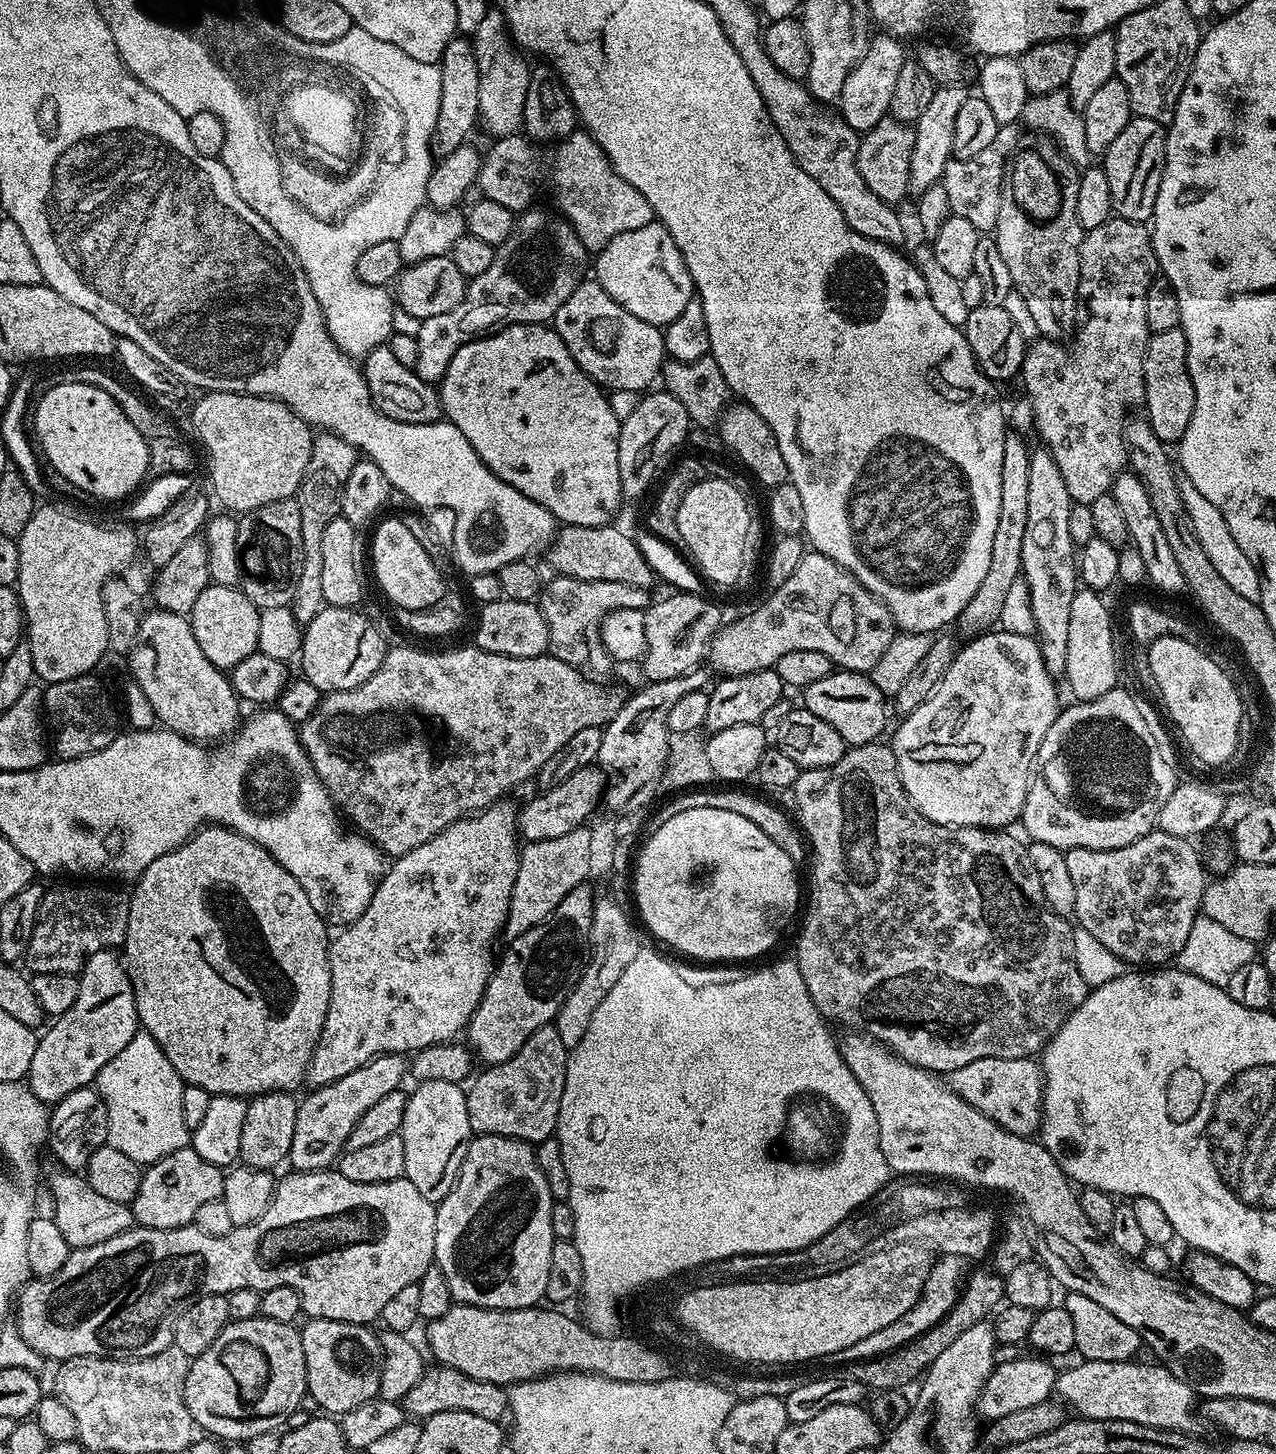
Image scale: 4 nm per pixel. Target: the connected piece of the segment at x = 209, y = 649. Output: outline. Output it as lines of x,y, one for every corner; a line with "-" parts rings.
209,583
202,594
198,594
198,602
194,602
190,613
194,638
198,638
198,646
202,646
202,654
214,662
221,670
230,670
242,662
251,652
258,649
258,618
260,609
239,587
231,588
221,584

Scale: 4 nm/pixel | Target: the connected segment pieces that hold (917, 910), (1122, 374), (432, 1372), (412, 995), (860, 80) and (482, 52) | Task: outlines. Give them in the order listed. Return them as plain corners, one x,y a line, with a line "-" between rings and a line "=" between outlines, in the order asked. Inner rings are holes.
873,742
871,744
857,744
849,747
834,766
825,768
805,768
800,773
798,782
790,789
792,800
800,801
800,809
795,812
798,817
799,827
810,845
810,860
812,856
812,889
806,892
806,907
804,912
804,925
800,928
800,933
796,936
796,956
794,955
794,967
802,970
802,982
806,982
806,990
810,990
810,998
814,1006
820,1011
825,1021
833,1022
837,1020
840,1024
845,1024
845,1029
855,1030
864,1033
865,1036
872,1036
880,1044
886,1045
896,1055
902,1057
906,1062
910,1062
919,1068
925,1068
927,1072
933,1074
947,1074
958,1070
962,1066
970,1066
970,1062
978,1062
978,1058
1006,1058
1007,1060
1027,1060
1035,1057
1048,1043
1052,1041
1052,1035
1060,1029
1066,1022
1066,1018
1089,994
1089,987
1086,982
1082,982
1082,974
1078,974
1078,962
1074,960
1074,934
1073,925
1065,917
1054,914
1042,894
1042,882
1038,870
1034,870
1034,862
1030,862
1030,854
1027,847
1019,844
1009,833
1004,830
989,830
986,828
955,828
953,824
935,824
930,822
917,810
910,802
906,790
900,781
896,759
891,747
884,742
=
1109,218
1102,222
1102,226
1087,229
1084,233
1084,241
1080,247
1080,285
1078,294
1082,301
1082,308
1088,311
1088,317
1081,319
1080,333
1076,336
1076,345
1073,348
1064,348
1060,342
1039,342
1040,344
1029,343
1024,353
1024,367
1022,369
1022,381
1024,380
1023,395
1030,400
1033,407
1034,432
1040,435
1039,443
1047,448
1048,452
1058,462
1058,470
1062,470
1062,482
1066,482
1066,490
1070,490
1070,498
1077,504
1091,505
1094,498
1102,498
1109,495
1112,490
1112,483
1120,477
1128,464
1128,445
1124,442
1124,425
1129,419
1128,408
1143,405
1144,402
1144,355
1148,345
1150,331
1146,316
1146,296
1150,290
1152,281
1158,276
1158,265
1156,255
1152,249
1152,233
1144,224
1136,224
1133,220
1122,220
=
444,1364
425,1367
422,1378
418,1378
418,1386
404,1396
402,1403
405,1413
412,1418
427,1418
443,1412
465,1412
500,1422
503,1416
505,1419
509,1415
508,1393
501,1385
470,1378
462,1374
462,1370
447,1368
=
505,798
492,804
483,812
477,812
471,816
454,822
430,842
422,842
422,846
414,846
406,854
395,857
390,867
385,871
380,884
374,890
374,898
370,898
370,906
343,930
335,933
334,939
328,946
328,961
330,962
330,1006
326,1010
326,1022
322,1022
322,1034
312,1051
312,1057
308,1063
307,1083
312,1086
329,1084
338,1078
346,1078
354,1070
358,1070
366,1062
370,1062
375,1056
387,1056
389,1054
415,1054
423,1048
429,1048
435,1044
447,1044
455,1041
456,1036
465,1031
474,1014
478,1010
478,1002
482,1002
482,994
486,990
488,980
492,976
494,956
492,960
492,943
504,931
504,923
508,920
510,910
510,894
514,890
514,878
518,878
518,866
520,865
521,837
518,835
518,808
511,804
511,799
=
880,34
880,37
869,43
866,54
850,70
846,82
842,82
842,90
838,97
838,115
858,134
868,132
878,122
889,115
894,98
894,85
898,79
898,73
902,70
906,53
899,39
887,34
=
489,10
481,25
470,36
478,58
479,123
484,124
492,138
515,136
524,127
522,110
526,106
526,86
530,86
530,64
524,61
525,53
514,43
504,13
-
524,55
524,56
523,56

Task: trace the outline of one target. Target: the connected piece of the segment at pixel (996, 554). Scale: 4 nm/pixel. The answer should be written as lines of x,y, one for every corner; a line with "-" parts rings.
1008,434
1004,437
1002,450
1002,506
998,510
998,527
994,530
994,546
990,549
990,570
986,570
986,578
978,586
974,598
962,610
958,627
964,638
975,638
991,629
999,621
1002,606
1005,605
1006,594
1016,580
1021,579
1022,573
1022,534
1026,530
1026,509
1030,499
1030,458
1032,457
1029,445
1024,445
1025,438
1020,434

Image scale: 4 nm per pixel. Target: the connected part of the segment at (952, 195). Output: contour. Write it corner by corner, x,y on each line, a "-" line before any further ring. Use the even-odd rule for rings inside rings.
1001,126
998,134
994,134
994,142
990,142
986,150
974,154
974,158
951,159
944,171
942,183
946,190
946,198
950,202
952,215
966,218
982,234
991,233
995,229
998,206
1002,202
1002,193
1006,188
1006,169
1014,152
1012,139
1015,136
1014,129

